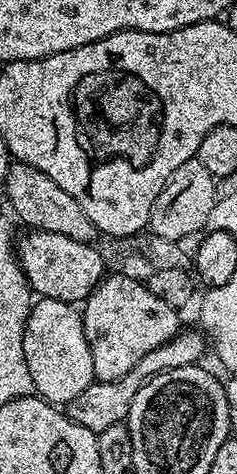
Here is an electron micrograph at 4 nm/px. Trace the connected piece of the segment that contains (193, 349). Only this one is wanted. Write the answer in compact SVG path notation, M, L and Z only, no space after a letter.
M198 329L185 331L174 335L167 343L156 345L156 349L152 349L152 353L140 357L140 361L136 361L136 365L132 365L132 369L128 369L128 373L124 373L124 377L120 377L116 381L90 383L88 389L83 389L79 395L72 397L72 401L64 404L66 416L72 421L76 421L76 425L84 425L84 429L95 433L109 429L117 423L126 423L130 418L132 401L136 401L136 393L140 393L140 389L144 389L144 385L152 377L156 377L168 369L192 367L203 362L202 354L208 351L207 336Z

